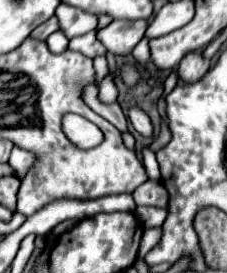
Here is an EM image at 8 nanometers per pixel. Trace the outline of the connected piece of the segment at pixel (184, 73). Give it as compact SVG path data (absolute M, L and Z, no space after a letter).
M191 52L179 64L179 78L183 82L197 82L209 72L209 68L211 68L211 60L203 58L201 52Z

